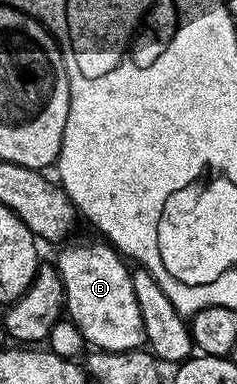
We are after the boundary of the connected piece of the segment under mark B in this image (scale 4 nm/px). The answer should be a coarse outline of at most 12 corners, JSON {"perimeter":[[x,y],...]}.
{"perimeter":[[110,244],[59,252],[66,315],[92,349],[147,336],[132,269]]}

